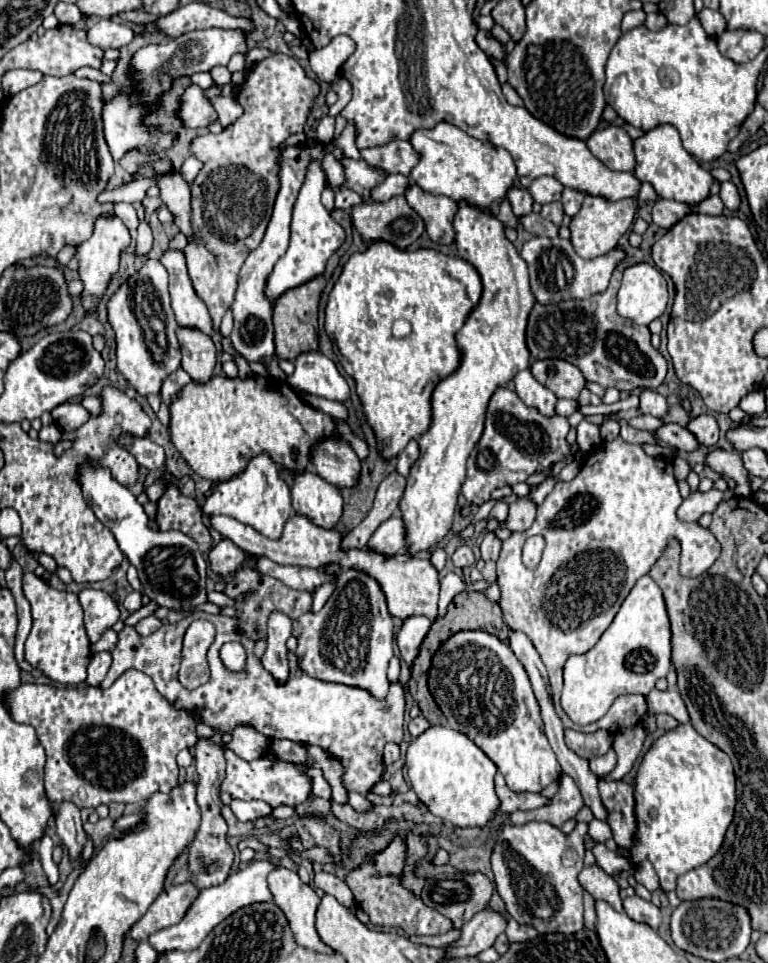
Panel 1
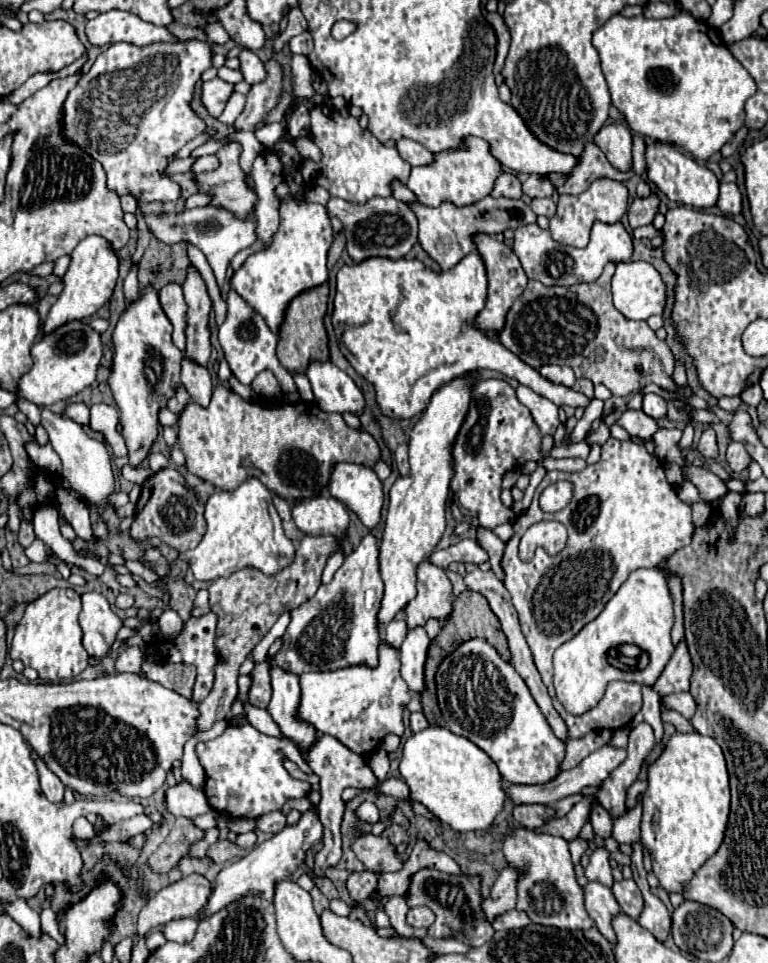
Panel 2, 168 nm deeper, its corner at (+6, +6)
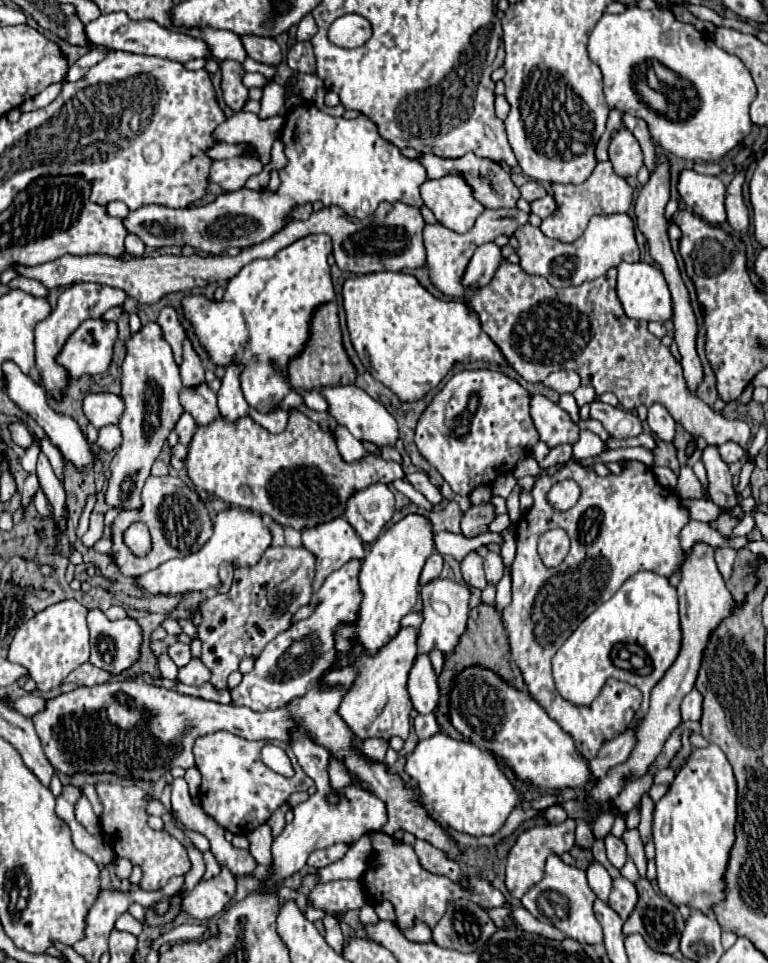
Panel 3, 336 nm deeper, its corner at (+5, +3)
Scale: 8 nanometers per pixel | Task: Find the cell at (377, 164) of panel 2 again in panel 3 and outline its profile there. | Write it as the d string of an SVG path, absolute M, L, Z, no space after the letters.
M296 106L286 114L284 128L280 132L280 140L284 144L286 160L288 164L280 170L280 188L276 192L270 190L234 190L234 192L224 192L220 194L212 204L198 206L198 208L184 208L184 210L174 210L174 208L164 208L156 204L142 206L138 210L132 210L122 222L126 230L134 236L138 236L146 246L152 248L162 248L162 246L192 246L198 248L206 254L222 254L226 248L236 246L236 248L248 248L254 244L260 244L280 232L290 220L292 220L292 208L298 204L306 202L316 202L320 200L324 206L340 206L346 214L356 216L356 218L366 218L370 216L380 202L404 202L410 206L422 208L424 202L420 198L420 186L426 182L426 170L418 160L406 158L400 154L400 148L390 144L378 134L378 126L364 114L360 114L354 120L346 118L336 118L330 116L316 106Z

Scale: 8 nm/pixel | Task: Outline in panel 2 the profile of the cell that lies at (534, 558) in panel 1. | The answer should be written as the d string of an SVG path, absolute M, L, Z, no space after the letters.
M539 521L531 525L519 543L519 559L531 561L537 547L543 547L549 555L557 555L567 541L567 531L559 521Z

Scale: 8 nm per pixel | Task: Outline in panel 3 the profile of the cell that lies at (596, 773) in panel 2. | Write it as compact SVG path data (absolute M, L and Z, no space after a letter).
M628 728L624 734L620 734L612 742L604 744L602 750L598 752L596 760L590 762L592 780L600 780L602 776L606 776L606 772L610 768L626 762L630 758L630 752L634 750L634 746L636 746L636 728Z

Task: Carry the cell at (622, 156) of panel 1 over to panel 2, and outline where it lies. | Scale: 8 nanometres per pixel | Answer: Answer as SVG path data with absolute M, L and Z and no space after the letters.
M609 121L593 137L593 143L605 153L609 163L619 171L631 169L631 131L625 123Z

